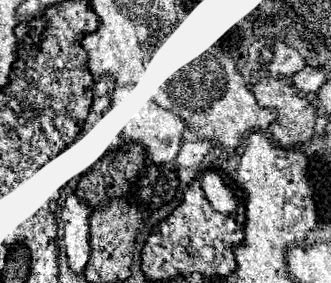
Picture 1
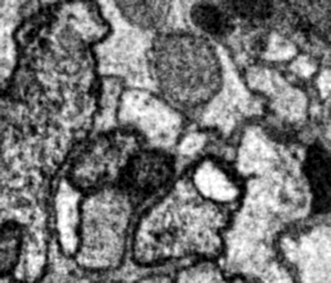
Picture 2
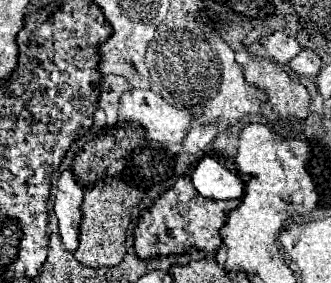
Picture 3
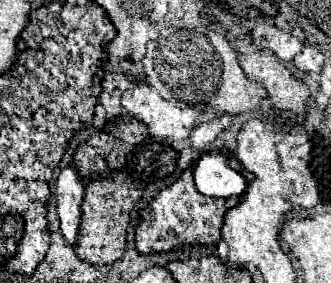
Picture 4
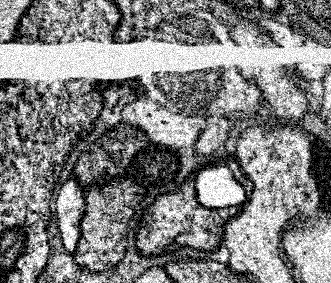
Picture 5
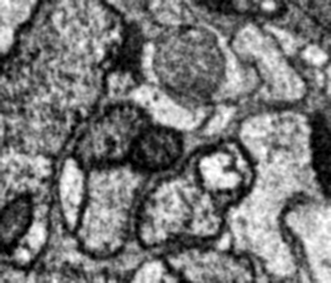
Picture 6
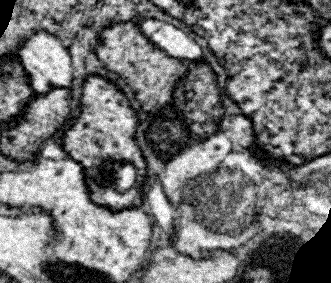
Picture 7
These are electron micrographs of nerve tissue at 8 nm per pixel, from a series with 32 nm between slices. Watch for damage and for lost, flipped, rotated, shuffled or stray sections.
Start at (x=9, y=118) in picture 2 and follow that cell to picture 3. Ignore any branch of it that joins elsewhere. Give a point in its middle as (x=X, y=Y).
(x=12, y=136)

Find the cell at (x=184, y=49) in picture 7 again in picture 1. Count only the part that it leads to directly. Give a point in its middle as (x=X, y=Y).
(x=75, y=215)

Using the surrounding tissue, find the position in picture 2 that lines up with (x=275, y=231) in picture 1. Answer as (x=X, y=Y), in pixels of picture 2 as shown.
(x=267, y=222)

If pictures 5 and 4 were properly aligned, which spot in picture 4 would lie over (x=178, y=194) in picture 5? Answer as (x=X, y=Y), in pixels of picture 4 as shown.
(x=178, y=182)

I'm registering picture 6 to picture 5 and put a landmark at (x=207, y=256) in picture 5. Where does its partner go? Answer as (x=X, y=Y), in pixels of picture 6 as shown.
(x=207, y=248)

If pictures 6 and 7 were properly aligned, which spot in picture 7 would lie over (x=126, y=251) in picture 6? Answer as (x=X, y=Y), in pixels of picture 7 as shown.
(x=87, y=55)

